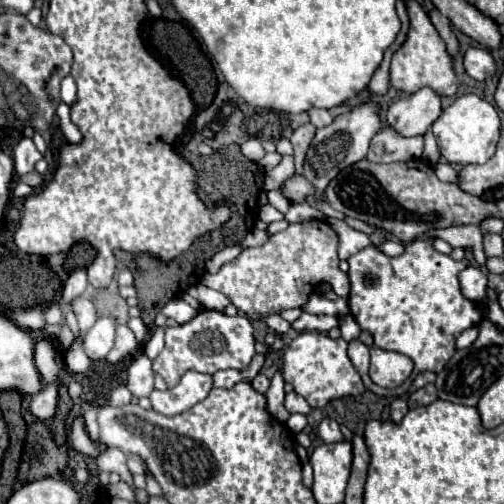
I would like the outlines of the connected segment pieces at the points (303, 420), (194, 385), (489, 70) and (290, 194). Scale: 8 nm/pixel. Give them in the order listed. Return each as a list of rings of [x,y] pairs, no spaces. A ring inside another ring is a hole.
[[[292,414],[286,422],[287,427],[294,433],[301,432],[307,424],[307,418],[302,414]]]
[[[187,372],[175,388],[169,388],[165,392],[153,390],[149,400],[155,412],[165,416],[177,416],[205,400],[211,388],[211,376],[201,372]]]
[[[471,46],[463,56],[463,66],[465,66],[465,72],[473,80],[479,80],[479,82],[483,82],[495,74],[495,62],[485,48]]]
[[[293,174],[291,178],[287,178],[281,186],[281,194],[291,202],[291,204],[299,204],[299,202],[307,202],[307,196],[313,196],[317,200],[325,200],[325,194],[319,194],[313,184],[303,176],[303,174]]]

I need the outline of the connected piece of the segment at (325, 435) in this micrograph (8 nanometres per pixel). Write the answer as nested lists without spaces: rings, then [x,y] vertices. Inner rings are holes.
[[[329,418],[319,424],[319,436],[321,436],[323,442],[339,442],[339,440],[343,440],[339,424],[335,420],[329,420]]]

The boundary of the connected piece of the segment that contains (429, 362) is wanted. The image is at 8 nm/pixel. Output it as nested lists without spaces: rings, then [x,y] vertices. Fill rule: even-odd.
[[[423,238],[409,242],[405,252],[395,258],[385,256],[377,250],[377,246],[371,244],[353,254],[347,262],[351,280],[349,308],[361,330],[373,334],[377,348],[405,354],[415,364],[403,386],[387,390],[373,384],[369,378],[369,348],[361,340],[349,342],[349,356],[355,370],[359,372],[363,384],[379,396],[403,396],[419,372],[441,372],[447,360],[455,354],[455,340],[459,334],[483,320],[481,306],[461,294],[457,280],[459,272],[465,270],[471,262],[467,258],[453,260],[451,256],[437,252],[433,244]],[[363,276],[373,276],[373,282],[367,286]]]

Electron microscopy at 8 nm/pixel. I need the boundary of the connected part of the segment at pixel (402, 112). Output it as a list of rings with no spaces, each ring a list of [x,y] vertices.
[[[421,88],[389,106],[387,122],[403,136],[417,136],[425,134],[439,114],[441,96],[431,88]]]

